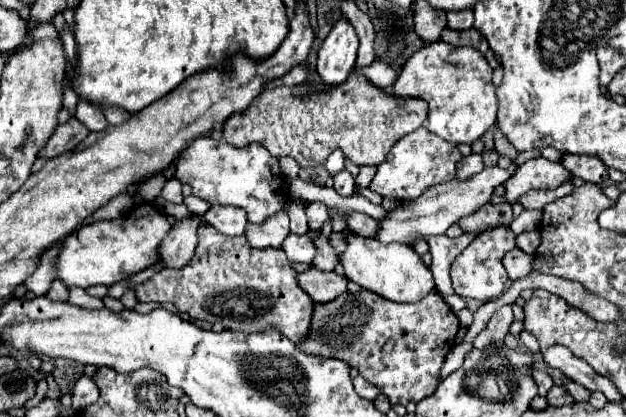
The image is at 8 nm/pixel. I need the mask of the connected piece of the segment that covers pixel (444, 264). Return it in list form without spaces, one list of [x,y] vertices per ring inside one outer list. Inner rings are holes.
[[[463,233],[457,239],[449,239],[445,235],[441,237],[431,237],[427,239],[429,247],[431,247],[431,255],[433,255],[433,263],[431,263],[431,273],[435,277],[437,283],[437,291],[443,297],[453,295],[451,289],[451,277],[449,277],[449,265],[453,263],[453,259],[477,237],[479,233]]]

